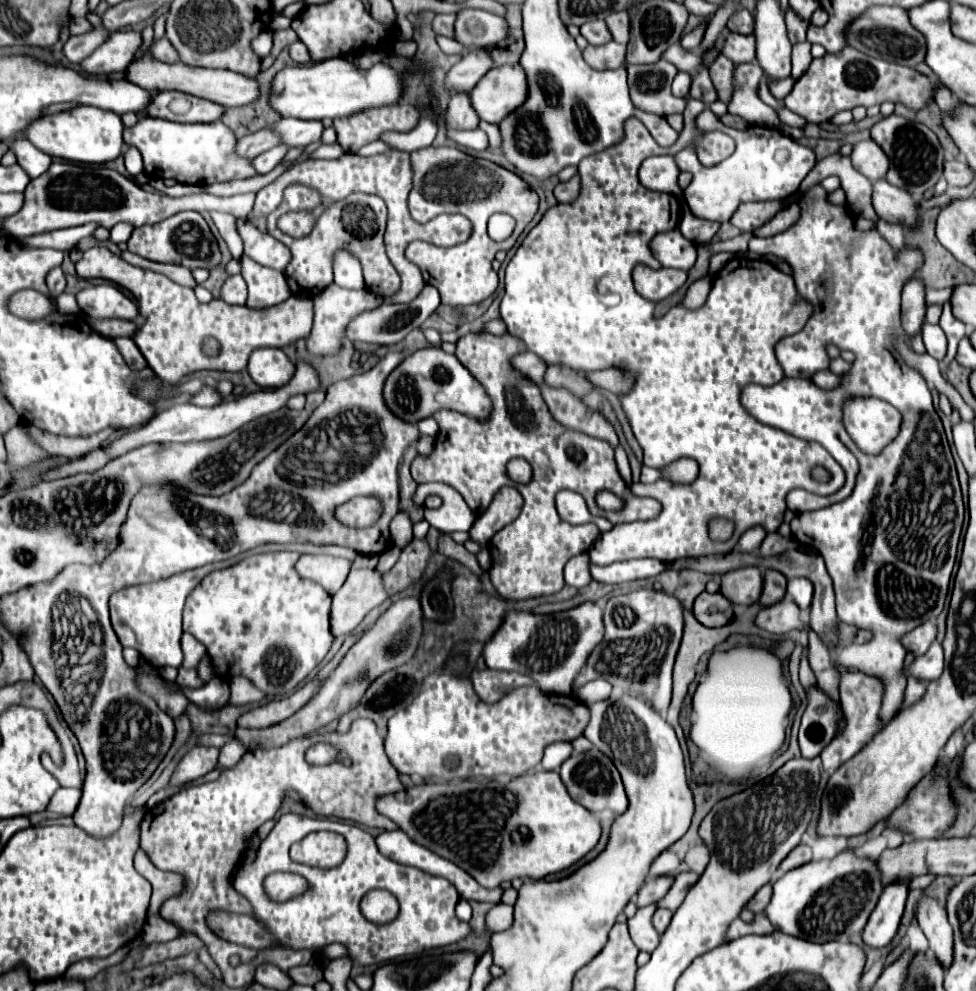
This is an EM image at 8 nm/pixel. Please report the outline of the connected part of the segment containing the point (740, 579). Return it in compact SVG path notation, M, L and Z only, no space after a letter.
M756 566L736 568L722 576L720 592L732 604L756 604L764 588L764 574Z

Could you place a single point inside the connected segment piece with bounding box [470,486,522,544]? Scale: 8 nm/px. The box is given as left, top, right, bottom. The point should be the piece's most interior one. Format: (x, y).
(505, 507)

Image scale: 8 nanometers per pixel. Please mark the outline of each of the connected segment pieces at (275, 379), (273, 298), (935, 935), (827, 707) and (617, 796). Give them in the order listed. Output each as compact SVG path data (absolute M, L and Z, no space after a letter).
M256 348L246 366L250 378L262 388L280 388L294 376L294 364L280 348Z
M248 256L240 258L240 266L242 278L248 284L248 300L246 300L248 308L268 308L292 296L284 274L272 268L264 268Z
M922 896L916 906L916 918L930 942L930 950L946 968L952 962L952 926L948 922L946 908L940 906L936 898Z
M818 684L806 688L806 710L798 732L798 742L804 758L818 756L836 736L842 722L842 708Z
M592 748L584 754L574 752L568 760L562 762L560 776L562 776L562 782L566 784L570 796L578 804L588 808L590 812L600 812L600 810L606 810L606 808L612 810L614 814L624 814L626 812L628 798L626 798L620 774L618 774L614 762L608 756L604 756L598 748Z

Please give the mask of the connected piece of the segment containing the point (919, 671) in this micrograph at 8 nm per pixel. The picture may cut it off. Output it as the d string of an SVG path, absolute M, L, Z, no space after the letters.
M936 642L936 644L932 644L932 648L926 654L914 658L914 662L906 668L906 674L920 678L920 680L926 680L926 682L932 682L932 680L940 678L942 664L944 664L942 644Z

